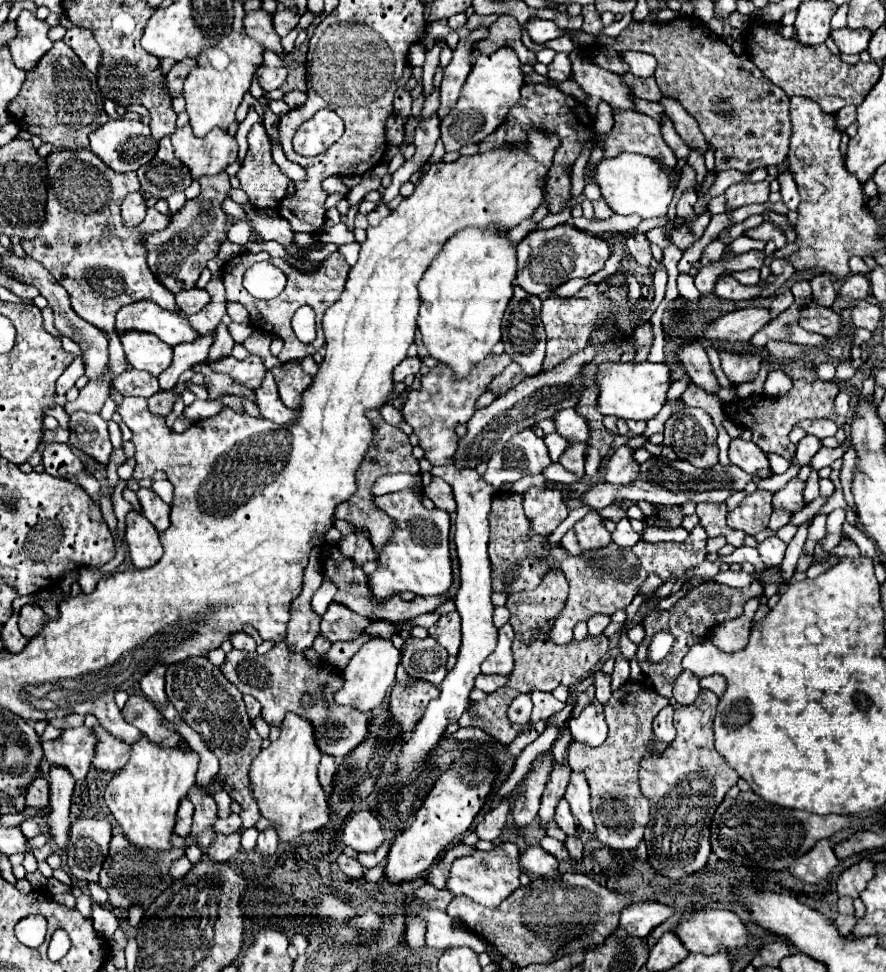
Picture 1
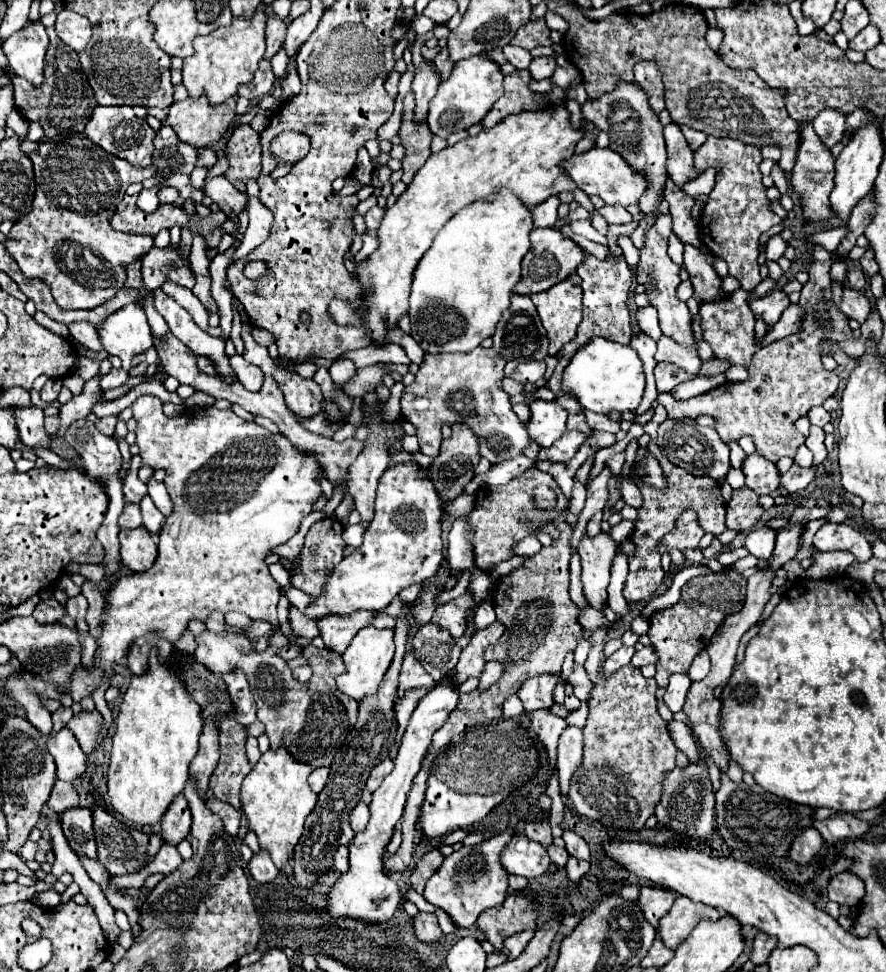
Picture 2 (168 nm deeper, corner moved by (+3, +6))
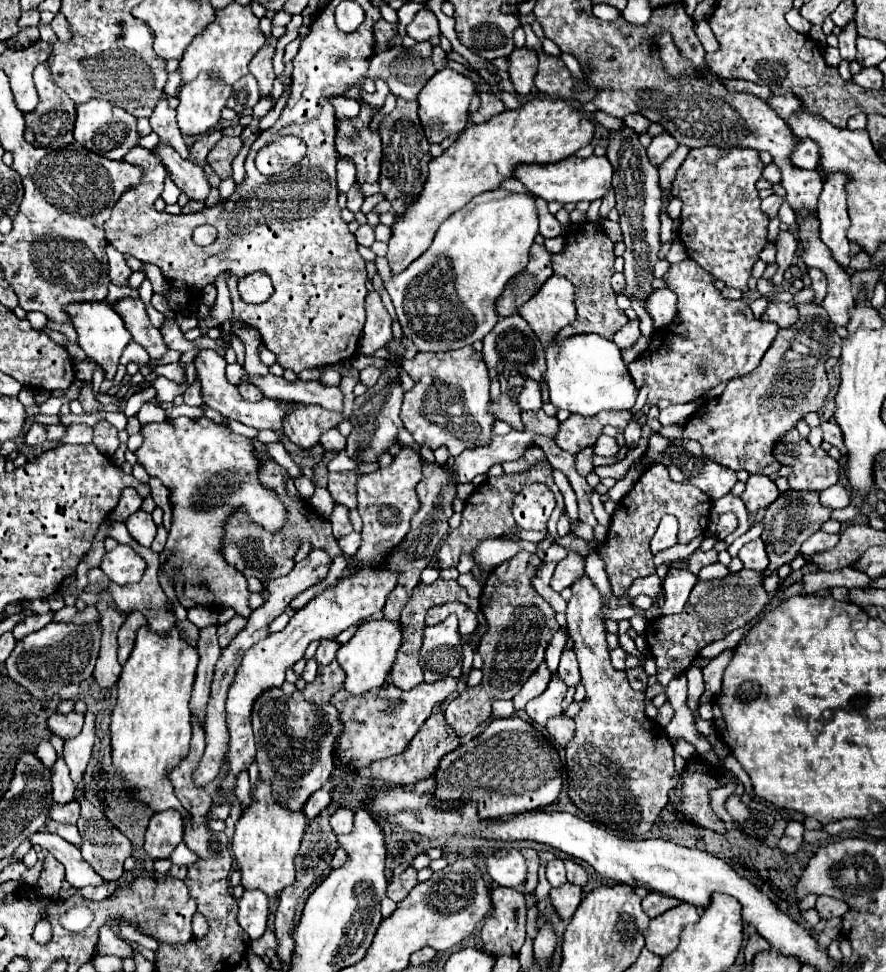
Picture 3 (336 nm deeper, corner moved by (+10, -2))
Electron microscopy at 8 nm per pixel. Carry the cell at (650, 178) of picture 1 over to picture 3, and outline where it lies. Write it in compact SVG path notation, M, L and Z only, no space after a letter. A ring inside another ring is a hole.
M570 156L564 158L562 162L556 164L520 164L514 166L514 174L512 178L520 180L528 192L532 192L534 196L544 198L546 202L580 202L580 200L600 200L604 198L604 194L610 188L610 180L612 180L612 166L608 162L608 158L604 156L590 156L590 158L578 158L578 156Z

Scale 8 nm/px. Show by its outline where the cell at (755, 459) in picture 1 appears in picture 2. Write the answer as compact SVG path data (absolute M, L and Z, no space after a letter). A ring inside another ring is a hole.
M753 452L743 460L745 484L753 488L757 494L771 494L779 486L779 470L773 462Z

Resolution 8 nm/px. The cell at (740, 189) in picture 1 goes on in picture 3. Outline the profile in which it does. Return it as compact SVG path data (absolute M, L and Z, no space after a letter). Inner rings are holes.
M704 146L690 150L670 188L672 196L682 200L678 240L684 242L688 258L698 262L698 266L710 272L716 280L724 280L726 286L742 292L748 292L752 266L766 246L768 234L768 218L760 212L760 198L756 190L762 170L764 164L754 148L722 150L716 146Z

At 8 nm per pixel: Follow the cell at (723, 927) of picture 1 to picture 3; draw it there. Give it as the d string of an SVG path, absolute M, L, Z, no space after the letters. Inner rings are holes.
M680 904L674 910L666 910L666 914L660 914L650 920L646 928L646 948L658 956L668 956L678 946L678 938L682 932L682 926L698 922L700 914L692 904Z

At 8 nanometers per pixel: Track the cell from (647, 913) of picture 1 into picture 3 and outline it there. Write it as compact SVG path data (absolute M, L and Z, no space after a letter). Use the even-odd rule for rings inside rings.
M650 892L644 900L642 900L642 908L650 918L656 918L658 914L664 914L666 910L678 906L678 898L666 898L664 894L658 892Z

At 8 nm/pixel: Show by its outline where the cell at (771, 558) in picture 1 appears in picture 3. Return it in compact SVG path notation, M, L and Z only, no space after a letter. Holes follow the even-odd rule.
M760 538L744 544L738 558L744 562L744 568L750 568L750 570L764 572L766 566L768 566L768 556L766 556L766 550L764 550L764 542Z

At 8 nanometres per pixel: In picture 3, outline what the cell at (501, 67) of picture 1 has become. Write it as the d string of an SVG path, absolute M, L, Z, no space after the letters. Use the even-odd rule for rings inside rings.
M450 68L436 72L428 80L428 84L418 94L418 104L420 104L418 116L420 116L420 122L424 126L424 132L426 132L426 138L430 144L440 144L444 138L448 138L452 134L460 134L466 128L468 104L470 104L474 92L476 92L476 84L472 80L456 74Z

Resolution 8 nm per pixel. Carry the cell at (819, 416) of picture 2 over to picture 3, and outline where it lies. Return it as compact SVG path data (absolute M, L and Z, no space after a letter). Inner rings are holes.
M822 422L822 432L824 432L824 440L830 442L832 446L836 446L844 456L846 456L846 446L844 446L844 438L842 438L842 430L836 422Z

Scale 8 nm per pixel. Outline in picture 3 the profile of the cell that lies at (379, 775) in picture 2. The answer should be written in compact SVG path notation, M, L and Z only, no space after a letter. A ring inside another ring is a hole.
M434 706L432 716L416 732L416 738L410 742L410 746L402 754L386 758L386 760L376 760L376 762L370 764L372 780L374 782L382 782L382 784L392 784L392 786L396 786L396 784L416 784L420 780L426 780L426 778L434 776L440 760L446 754L450 754L452 750L456 750L458 746L460 746L460 738L456 734L456 730L446 724L442 708Z

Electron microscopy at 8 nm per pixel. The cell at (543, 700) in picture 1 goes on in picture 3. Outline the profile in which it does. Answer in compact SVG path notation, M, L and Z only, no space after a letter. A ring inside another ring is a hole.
M542 662L542 666L538 666L538 670L534 670L534 674L524 682L522 690L514 696L514 700L512 700L514 708L516 710L524 710L524 706L532 698L536 698L538 694L542 694L542 690L546 690L548 682L550 682L550 670L548 670L546 662Z

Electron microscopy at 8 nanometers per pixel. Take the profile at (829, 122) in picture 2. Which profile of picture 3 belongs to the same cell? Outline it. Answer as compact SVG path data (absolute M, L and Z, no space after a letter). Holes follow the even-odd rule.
M800 142L790 154L790 162L802 170L816 170L818 166L818 146L814 142Z

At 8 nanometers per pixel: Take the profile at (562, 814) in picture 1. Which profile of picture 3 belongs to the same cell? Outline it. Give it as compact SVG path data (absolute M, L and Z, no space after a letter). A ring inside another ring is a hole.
M566 860L566 870L568 870L568 882L570 884L576 884L576 886L584 886L586 884L588 874L586 874L586 870L582 866L578 866L572 860Z

